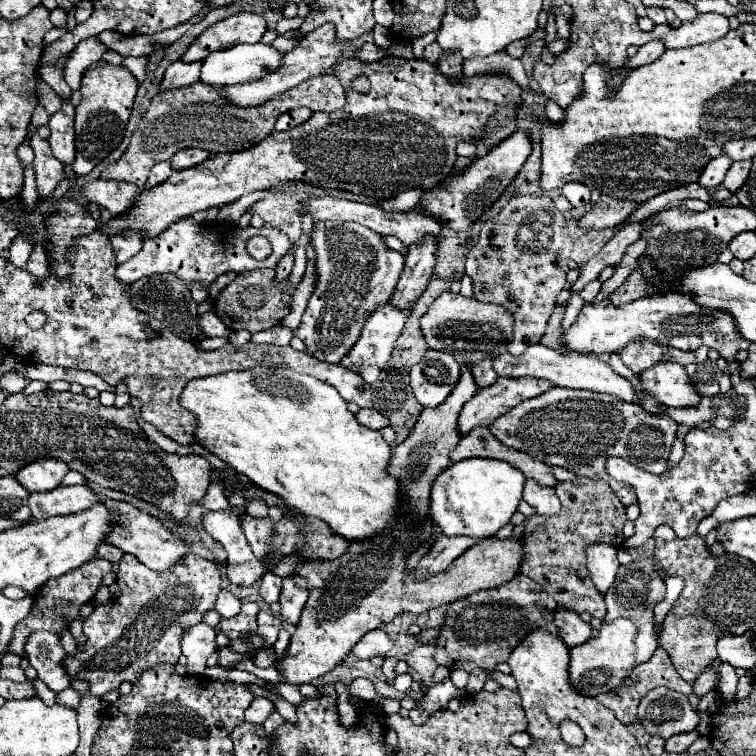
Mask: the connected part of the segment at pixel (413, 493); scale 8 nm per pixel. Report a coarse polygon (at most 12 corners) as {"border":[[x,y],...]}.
{"border":[[471,368],[441,408],[423,408],[393,450],[403,508],[425,518],[431,484],[461,440],[457,418],[477,394]]}

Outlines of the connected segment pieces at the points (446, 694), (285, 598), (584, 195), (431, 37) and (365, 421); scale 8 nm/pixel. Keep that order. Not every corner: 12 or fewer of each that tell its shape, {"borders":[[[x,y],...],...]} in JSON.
{"borders":[[[448,677],[433,685],[420,705],[430,715],[445,709],[452,698],[467,691],[456,688]],[[283,580],[279,604],[285,622],[299,624],[309,596],[307,580]],[[569,182],[561,192],[573,206],[589,202],[585,184]],[[435,32],[411,42],[415,58],[425,58],[425,46],[435,42]],[[361,408],[355,416],[363,426],[381,430],[389,426],[377,410]]]}

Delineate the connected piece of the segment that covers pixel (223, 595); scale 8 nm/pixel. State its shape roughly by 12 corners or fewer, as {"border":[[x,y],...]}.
{"border":[[219,592],[215,610],[233,618],[241,610],[241,600],[231,592]]}

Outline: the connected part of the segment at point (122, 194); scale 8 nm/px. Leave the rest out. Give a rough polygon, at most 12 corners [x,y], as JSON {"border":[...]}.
{"border":[[93,180],[83,188],[89,202],[113,216],[127,214],[141,188],[117,180]]}

